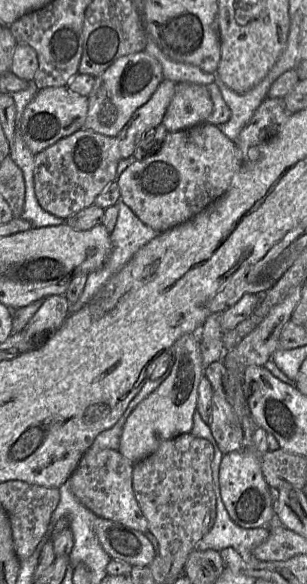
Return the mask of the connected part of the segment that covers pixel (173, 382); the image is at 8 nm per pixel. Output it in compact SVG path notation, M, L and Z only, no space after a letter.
M187 333L177 339L169 351L173 363L168 377L134 408L123 426L118 451L131 463L153 453L163 441L192 430L198 386L204 376L199 343L193 333Z

